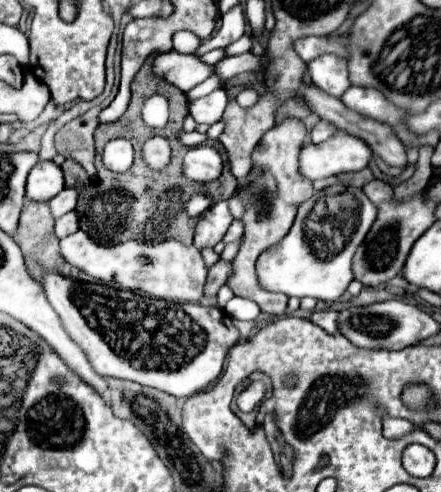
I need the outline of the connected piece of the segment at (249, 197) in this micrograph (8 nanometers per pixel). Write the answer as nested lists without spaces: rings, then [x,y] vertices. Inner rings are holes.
[[[284,118],[280,124],[276,124],[272,130],[268,130],[264,134],[264,138],[260,140],[258,148],[254,150],[254,166],[264,168],[264,176],[254,180],[254,184],[250,184],[250,188],[246,188],[246,192],[238,194],[238,198],[246,204],[246,212],[242,216],[242,222],[246,224],[246,228],[244,228],[244,244],[242,244],[238,256],[232,260],[232,278],[228,280],[228,286],[234,290],[236,296],[254,300],[262,312],[268,312],[274,316],[286,314],[288,296],[264,290],[258,284],[254,264],[264,250],[278,244],[290,232],[298,206],[314,194],[312,182],[308,178],[304,178],[298,170],[298,154],[304,146],[306,136],[308,136],[308,130],[306,130],[304,122],[298,118]]]

